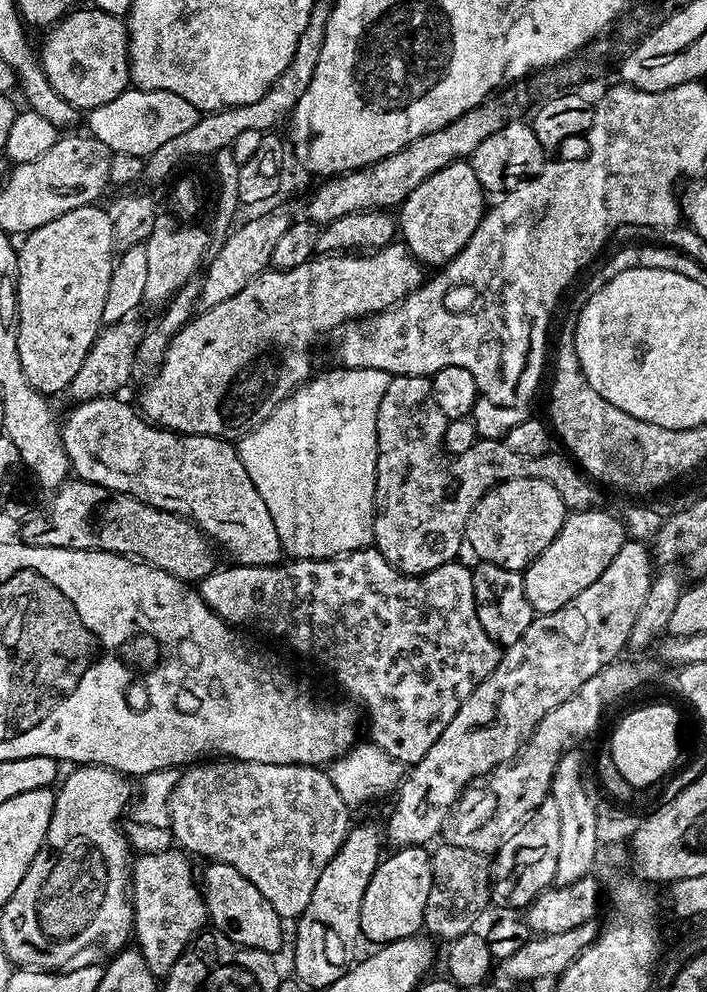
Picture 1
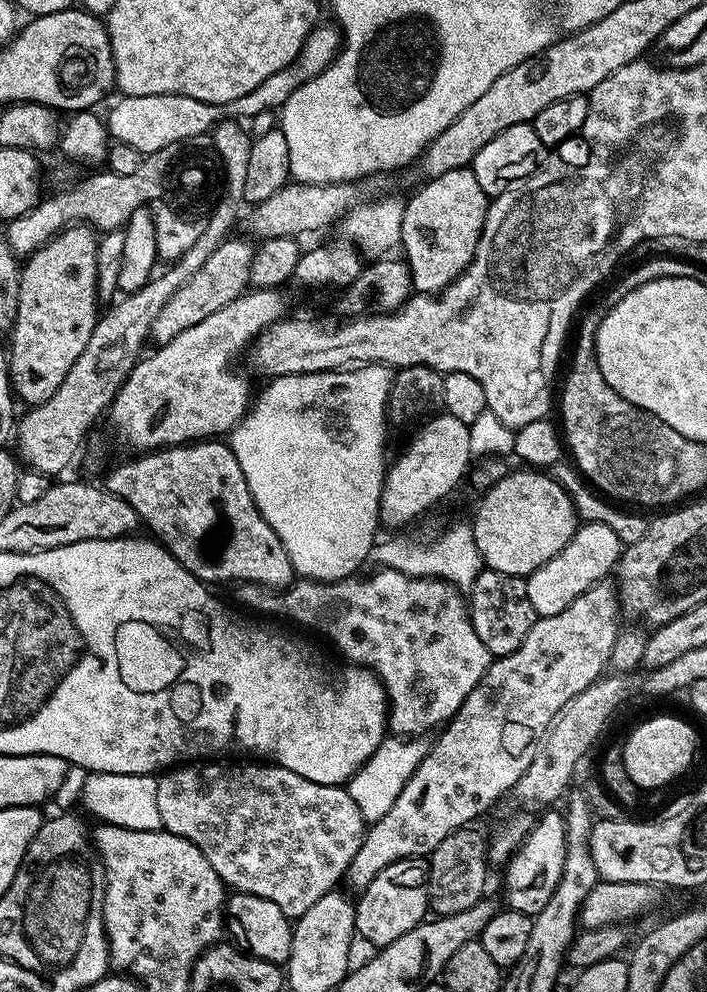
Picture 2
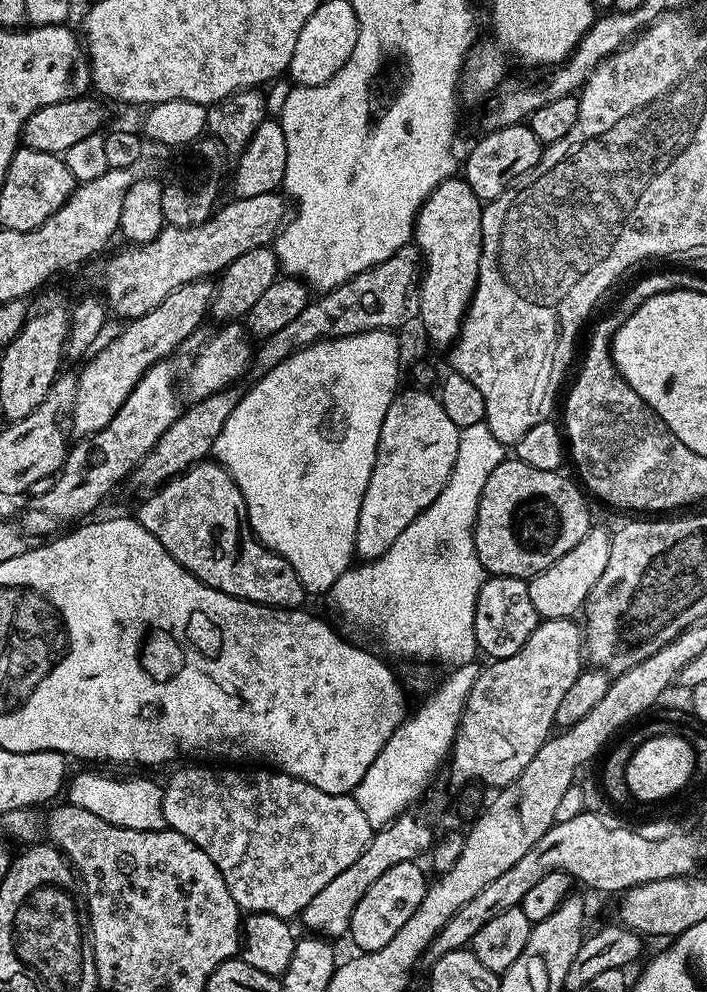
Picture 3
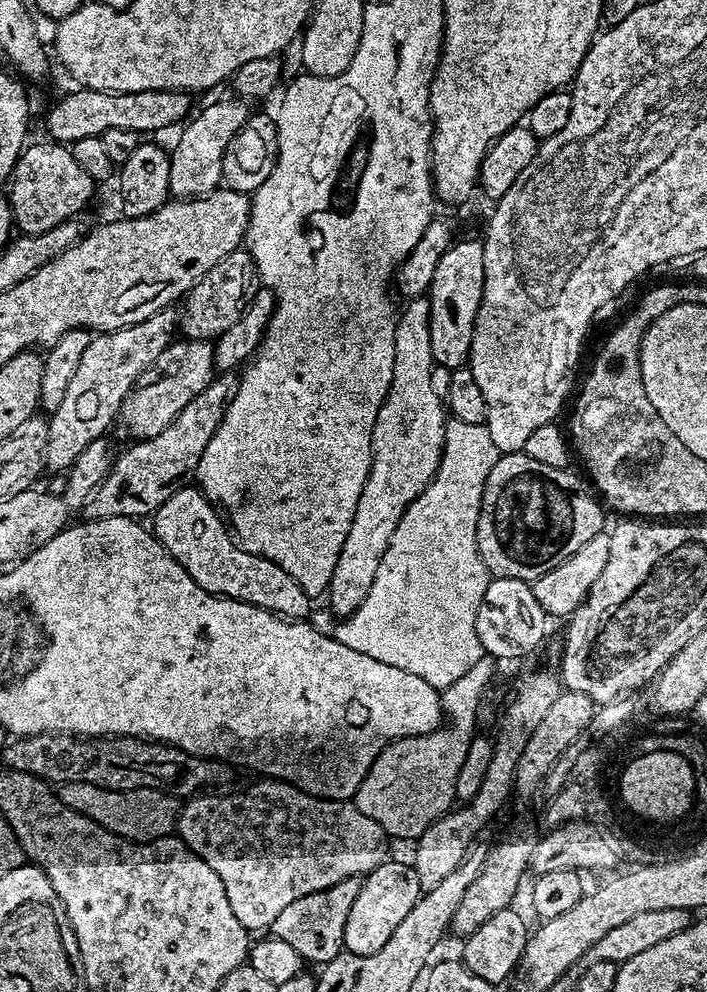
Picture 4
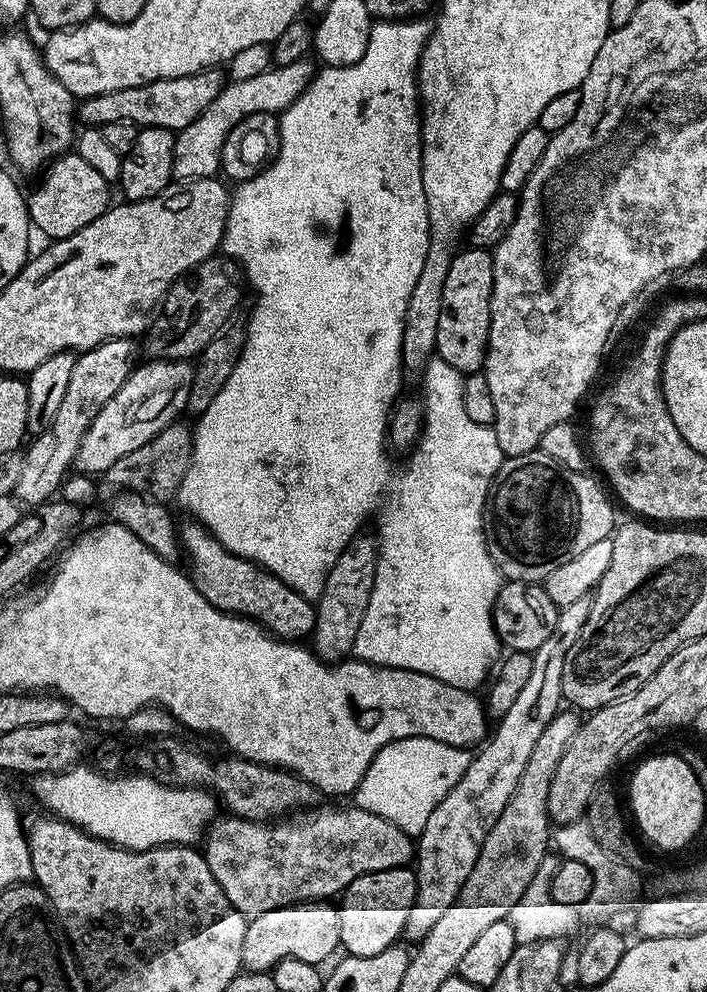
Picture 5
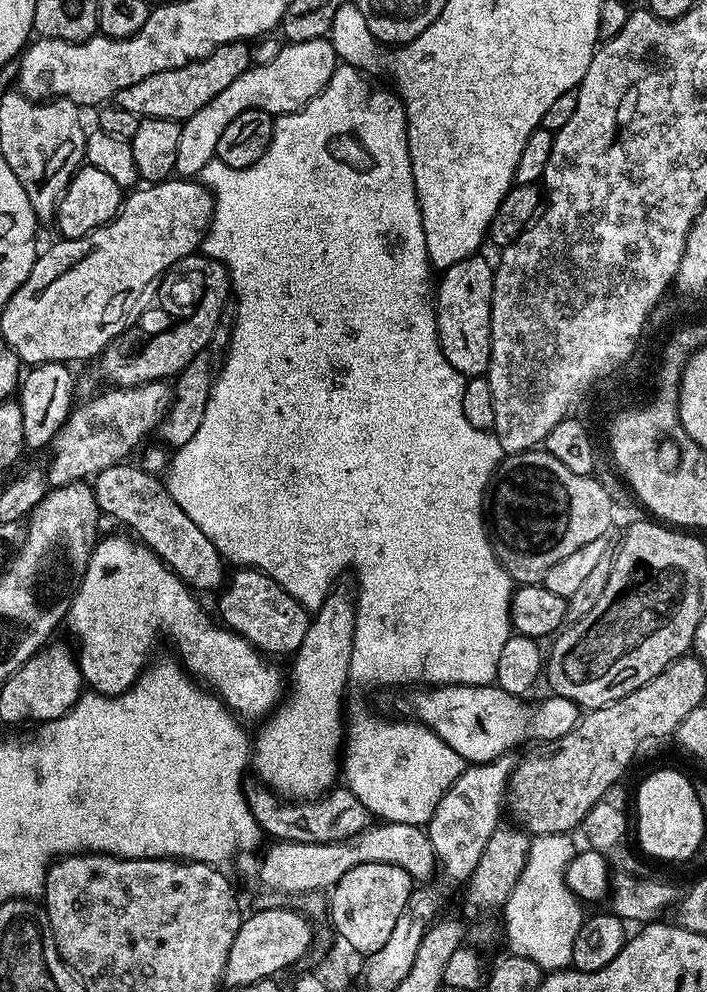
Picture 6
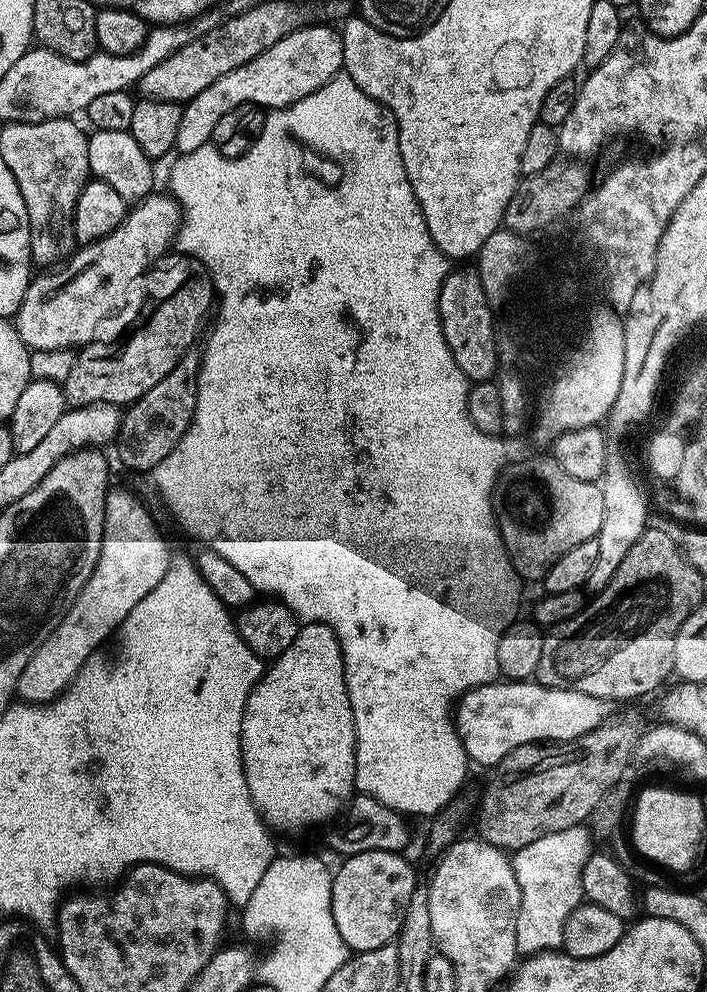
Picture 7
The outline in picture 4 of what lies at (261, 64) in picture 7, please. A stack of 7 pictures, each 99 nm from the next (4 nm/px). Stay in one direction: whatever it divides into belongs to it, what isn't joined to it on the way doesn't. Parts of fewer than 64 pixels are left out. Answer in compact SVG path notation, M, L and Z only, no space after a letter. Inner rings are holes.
M231 99L216 100L213 104L206 105L196 117L193 115L179 129L181 132L176 140L176 149L173 147L170 152L172 161L168 191L173 197L205 196L207 192L214 192L221 187L224 178L222 158L226 154L226 146L230 146L234 134L238 134L238 130L247 122L250 115L250 109L248 109L250 104L247 99Z

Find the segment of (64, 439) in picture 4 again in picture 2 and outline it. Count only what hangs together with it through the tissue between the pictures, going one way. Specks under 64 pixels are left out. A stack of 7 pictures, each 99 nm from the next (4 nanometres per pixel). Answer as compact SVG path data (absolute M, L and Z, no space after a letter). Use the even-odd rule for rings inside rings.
M228 238L224 244L218 246L198 274L195 274L194 278L177 290L176 294L164 305L150 330L151 339L156 340L157 345L170 342L184 330L196 326L207 315L214 314L223 306L228 306L234 298L247 291L252 278L252 259L255 258L257 249L254 244L252 246L251 239L248 239L249 241L234 239Z

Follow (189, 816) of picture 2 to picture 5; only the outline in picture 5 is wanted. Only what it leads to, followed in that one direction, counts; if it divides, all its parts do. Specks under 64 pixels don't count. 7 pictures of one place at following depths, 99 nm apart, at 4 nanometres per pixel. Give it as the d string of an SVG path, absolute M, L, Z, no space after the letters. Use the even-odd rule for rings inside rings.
M317 806L307 810L297 811L295 814L289 815L287 818L277 819L275 822L261 822L258 820L244 820L241 816L233 816L224 814L224 817L213 819L209 823L203 837L202 855L205 862L210 866L210 874L214 874L214 878L218 882L218 886L222 886L222 894L226 894L226 898L230 902L230 906L234 906L239 910L245 918L251 918L258 914L266 914L266 910L274 910L282 906L290 906L291 904L302 904L305 902L324 902L333 896L339 897L344 889L350 886L350 882L354 882L354 878L358 878L362 874L370 874L378 870L390 870L391 868L405 867L413 859L414 856L414 840L408 836L398 826L394 826L386 818L382 818L378 814L370 814L366 810L355 806L349 808L324 808L325 806Z

